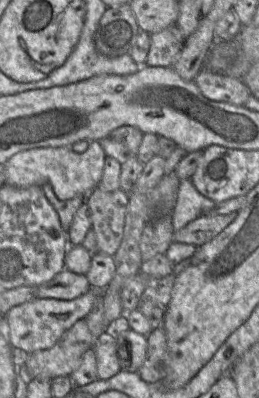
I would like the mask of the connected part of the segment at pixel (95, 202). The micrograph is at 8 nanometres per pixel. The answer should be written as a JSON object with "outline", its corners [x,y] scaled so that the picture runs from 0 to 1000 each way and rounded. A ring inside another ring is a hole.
{"outline":[[[375,465],[332,490],[328,510],[347,528],[375,636],[440,643],[475,598],[494,485],[471,475],[405,480]]]}

